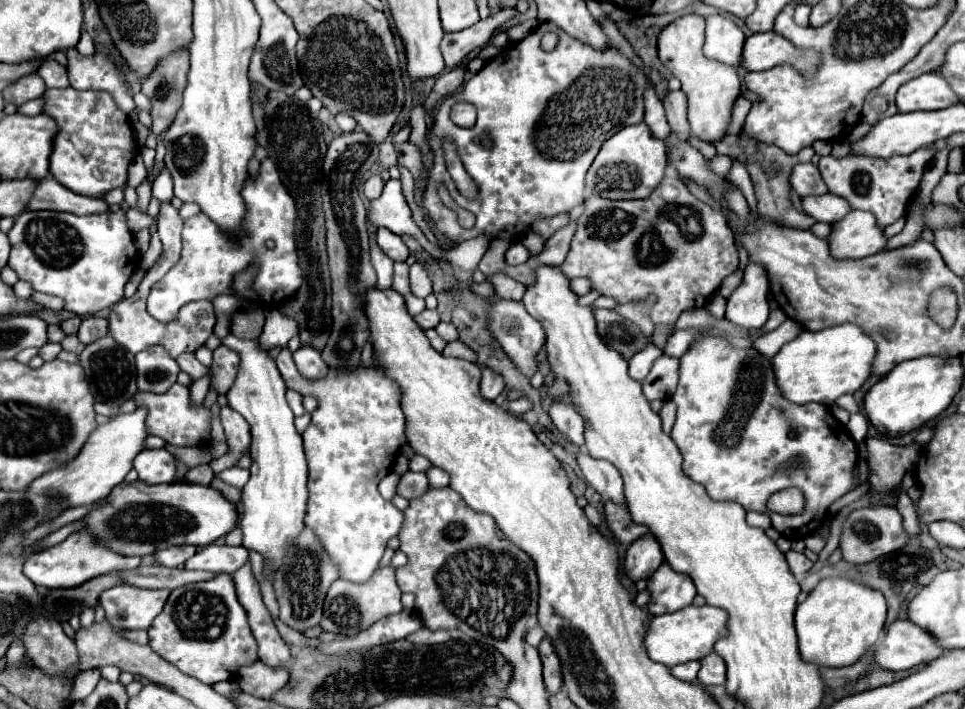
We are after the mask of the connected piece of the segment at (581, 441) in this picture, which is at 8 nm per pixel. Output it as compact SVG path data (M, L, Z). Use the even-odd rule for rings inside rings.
M555 401L549 409L549 417L553 421L553 425L565 435L569 437L575 445L583 447L585 445L585 423L583 417L575 411L573 405L565 403L565 401Z

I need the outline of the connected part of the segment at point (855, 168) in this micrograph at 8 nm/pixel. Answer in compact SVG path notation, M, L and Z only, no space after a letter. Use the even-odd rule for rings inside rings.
M931 145L917 149L915 153L909 153L909 155L895 155L889 159L863 157L855 153L849 153L847 157L827 155L819 159L819 171L831 193L845 197L853 209L873 213L879 225L887 227L895 223L901 215L905 215L911 199L917 193L921 177L933 157L935 157L935 151L931 149Z

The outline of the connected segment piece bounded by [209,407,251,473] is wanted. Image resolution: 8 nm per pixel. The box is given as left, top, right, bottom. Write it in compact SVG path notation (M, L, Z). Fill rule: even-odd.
M229 407L221 409L221 421L225 427L225 437L229 443L229 451L219 457L217 461L211 461L211 469L215 473L235 467L239 463L239 459L249 451L251 445L251 433L249 433L249 423L235 411L231 411Z

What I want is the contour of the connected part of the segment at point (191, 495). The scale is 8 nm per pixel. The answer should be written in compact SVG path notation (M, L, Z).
M141 481L121 483L113 489L113 495L105 499L105 505L83 517L87 523L85 529L93 531L103 545L111 547L115 553L139 557L183 543L209 545L231 533L237 527L237 519L239 513L235 503L225 499L221 491L211 485L185 481L163 485L147 485Z

